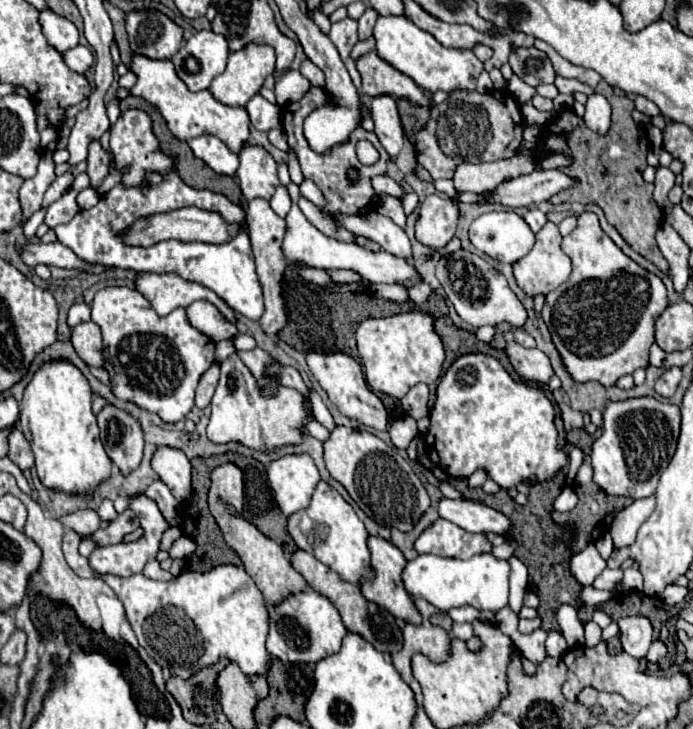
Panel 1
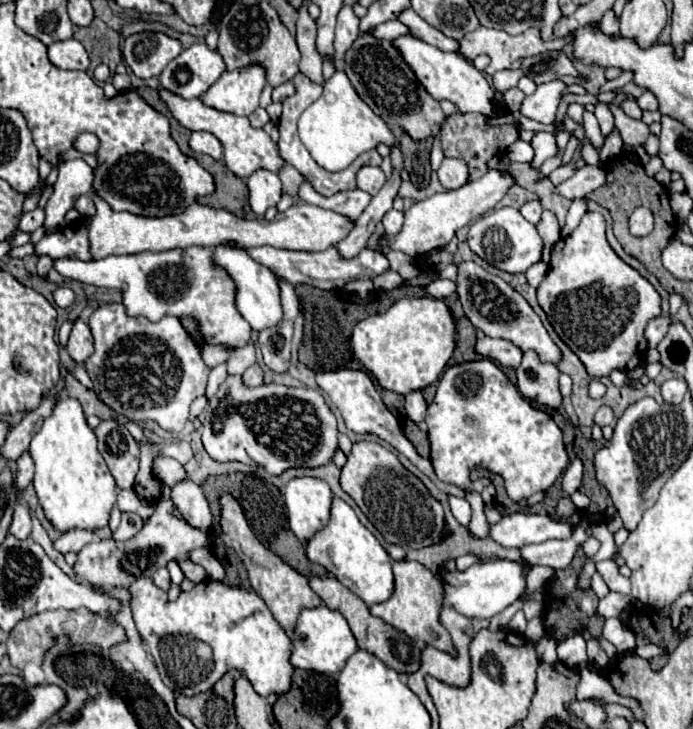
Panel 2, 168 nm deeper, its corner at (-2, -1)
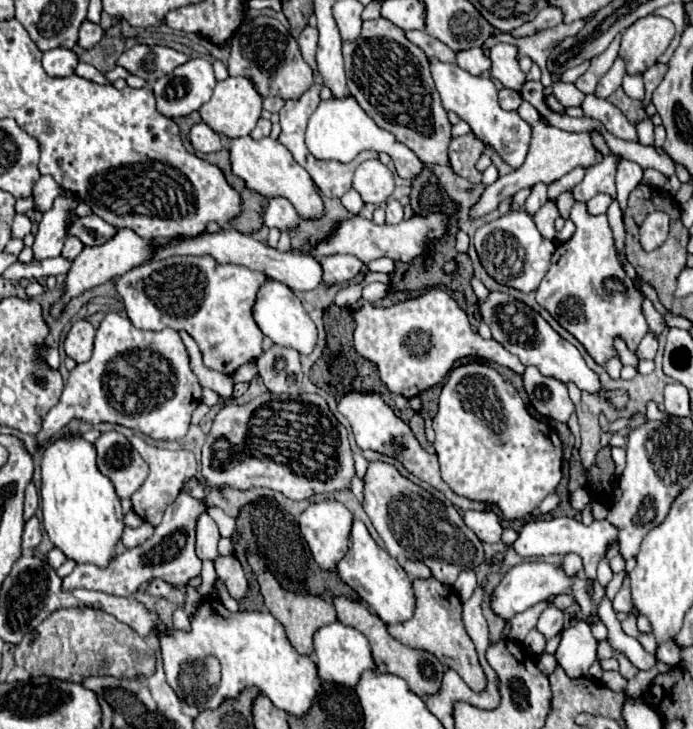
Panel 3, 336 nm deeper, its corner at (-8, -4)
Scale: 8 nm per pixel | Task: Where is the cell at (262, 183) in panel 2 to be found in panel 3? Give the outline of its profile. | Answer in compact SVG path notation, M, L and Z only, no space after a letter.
M270 198L264 212L264 224L268 228L278 228L280 232L292 230L298 226L298 214L286 198Z

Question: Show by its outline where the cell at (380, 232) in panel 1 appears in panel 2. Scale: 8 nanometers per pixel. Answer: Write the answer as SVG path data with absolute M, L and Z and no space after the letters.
M392 209L392 211L388 211L388 213L384 215L382 223L384 223L384 233L386 233L386 235L396 235L396 231L400 231L400 227L402 227L402 223L404 223L404 215L402 215L400 211Z

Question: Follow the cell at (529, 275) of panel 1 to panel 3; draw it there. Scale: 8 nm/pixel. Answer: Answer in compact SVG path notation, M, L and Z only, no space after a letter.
M550 200L538 210L538 214L534 214L534 222L536 222L536 226L538 226L538 230L544 238L554 238L556 236L556 230L554 230L554 220L556 218L558 218L558 208Z

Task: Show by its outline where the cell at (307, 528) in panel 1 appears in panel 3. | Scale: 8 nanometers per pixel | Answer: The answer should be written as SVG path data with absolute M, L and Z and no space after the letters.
M354 520L352 534L350 534L350 550L348 554L338 562L338 576L358 592L358 596L368 604L372 612L378 614L378 618L384 624L398 624L406 622L414 616L414 606L416 606L416 596L412 582L408 580L406 572L402 566L384 550L380 548L366 526L360 520Z

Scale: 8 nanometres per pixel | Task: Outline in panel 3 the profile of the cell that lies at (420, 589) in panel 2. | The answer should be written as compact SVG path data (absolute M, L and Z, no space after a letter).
M436 578L416 580L414 590L416 590L416 612L414 612L414 616L408 622L388 626L390 636L394 636L398 642L402 642L410 648L418 648L418 650L426 650L426 652L434 654L442 664L456 670L460 674L460 678L472 690L484 690L486 688L486 676L484 676L484 670L478 662L478 654L474 650L474 644L470 642L470 636L464 630L462 602L460 602L458 594L454 590L450 590L448 586L444 586L442 582L438 582Z

